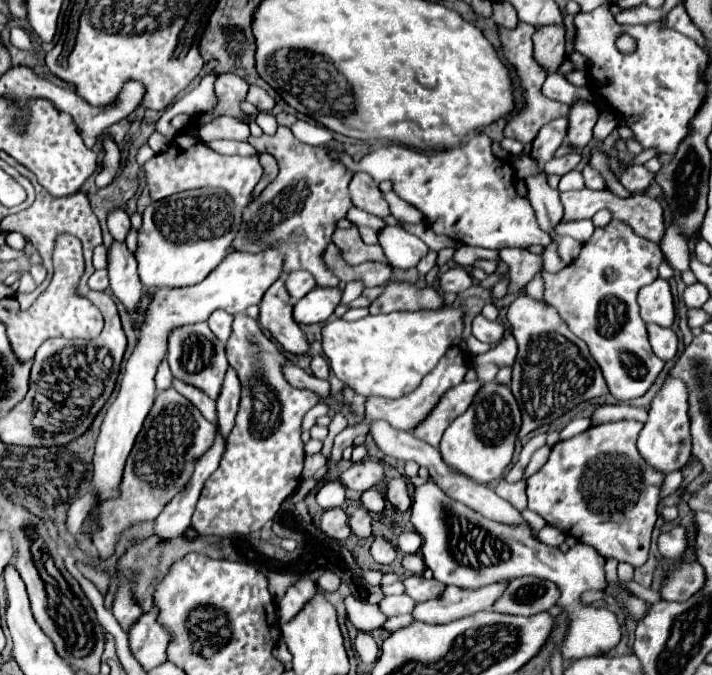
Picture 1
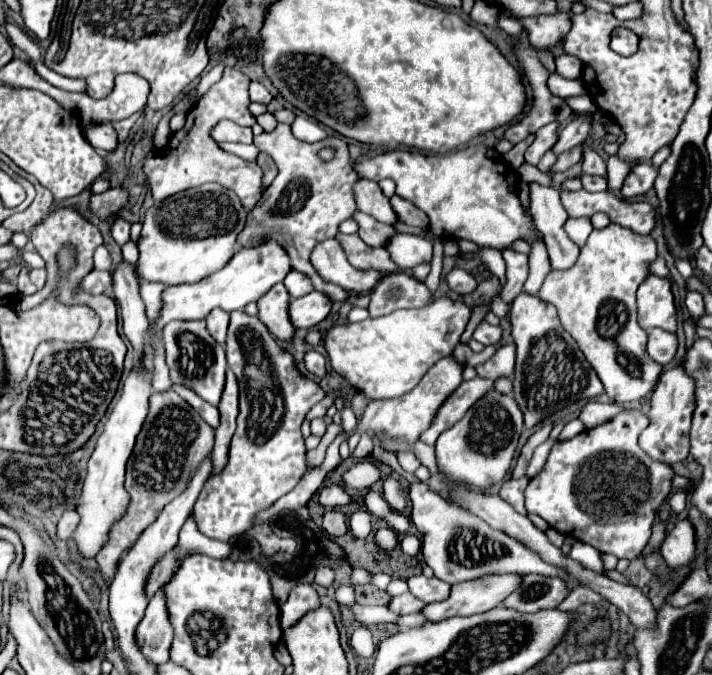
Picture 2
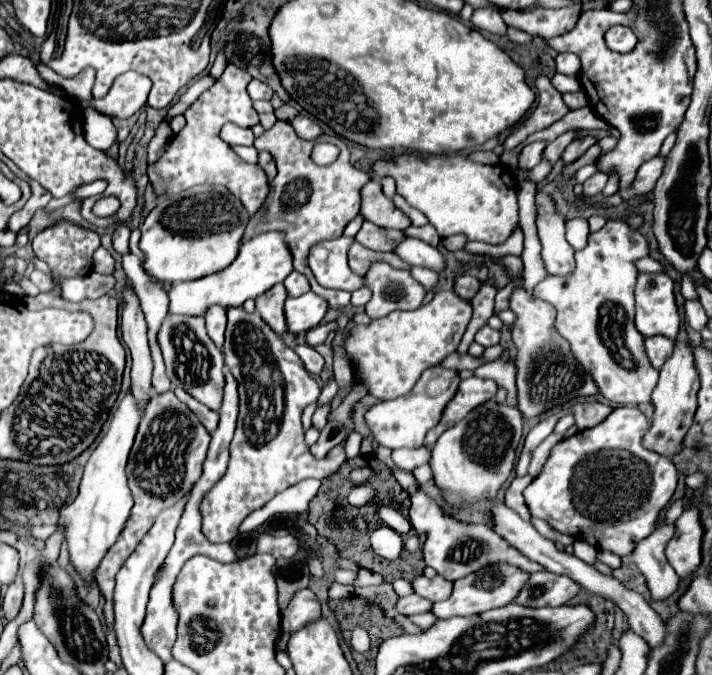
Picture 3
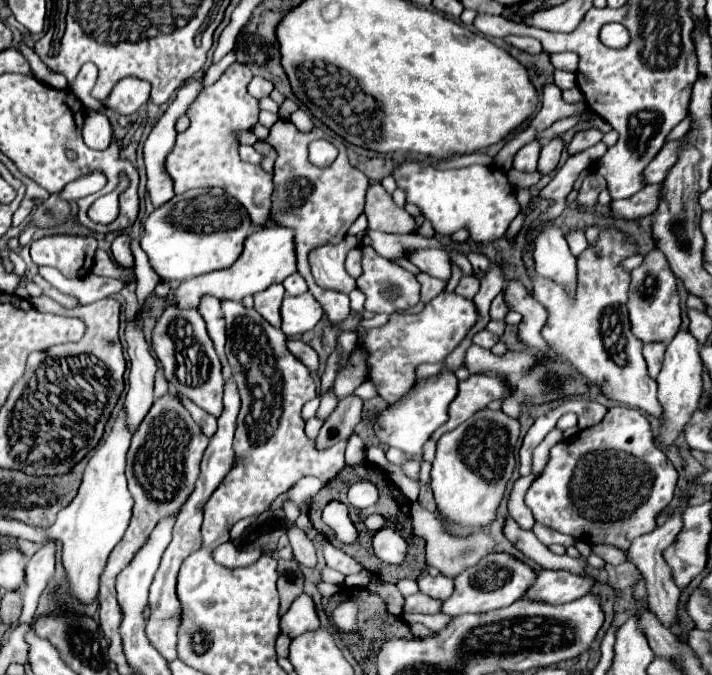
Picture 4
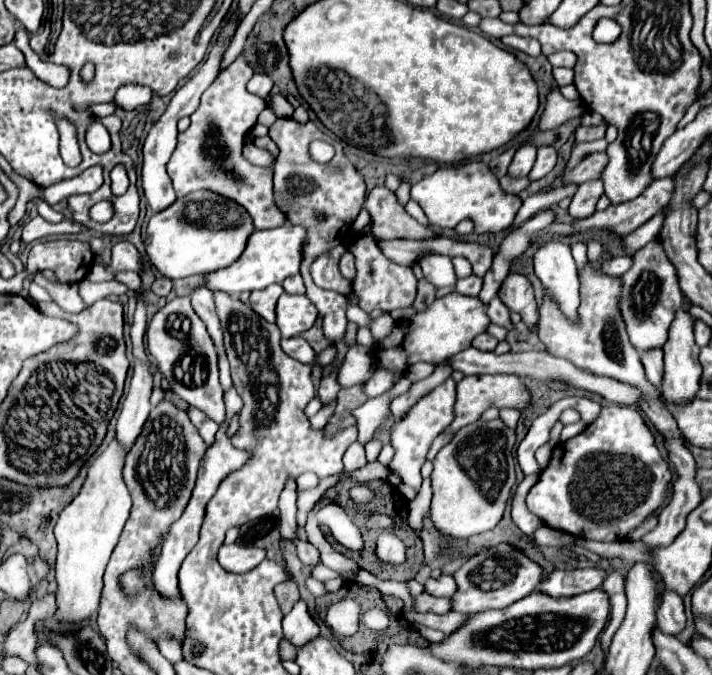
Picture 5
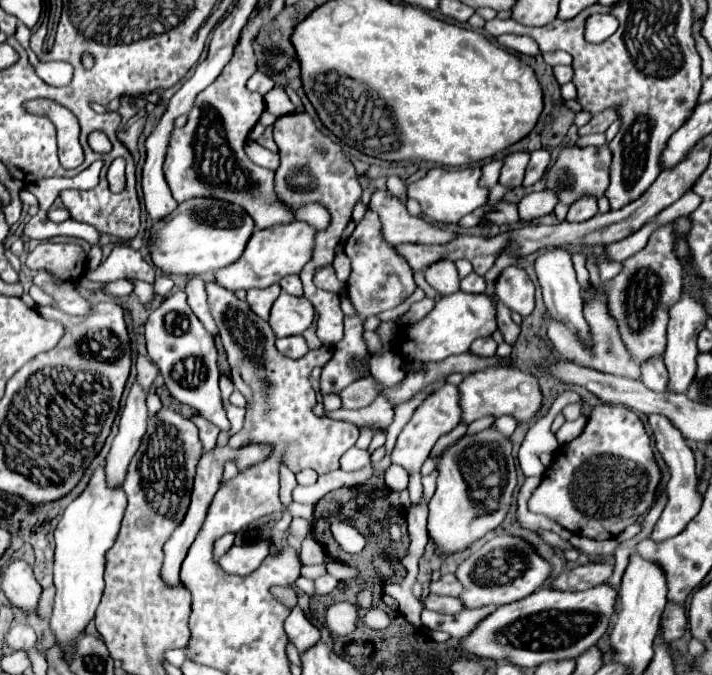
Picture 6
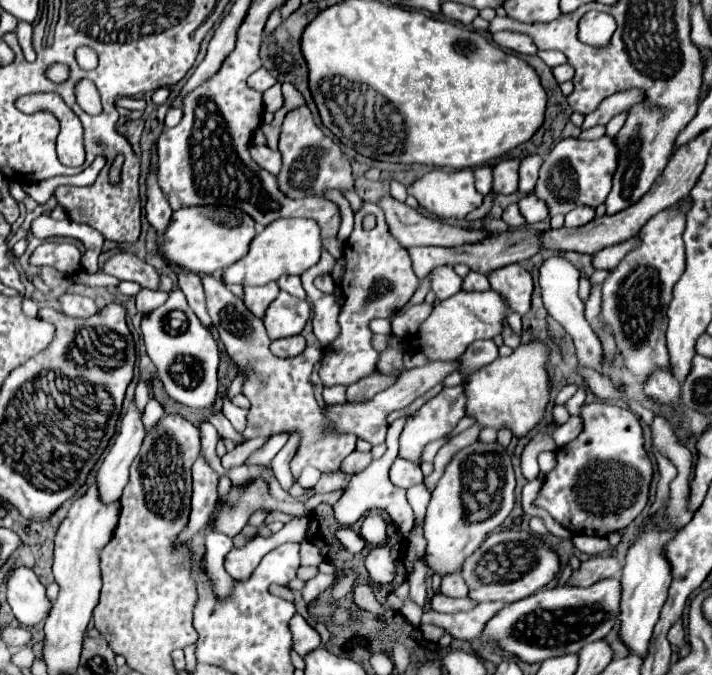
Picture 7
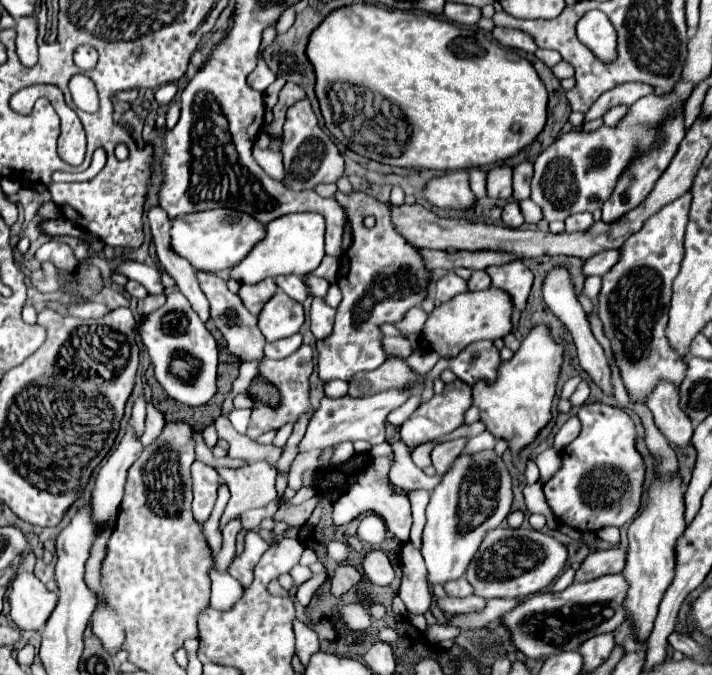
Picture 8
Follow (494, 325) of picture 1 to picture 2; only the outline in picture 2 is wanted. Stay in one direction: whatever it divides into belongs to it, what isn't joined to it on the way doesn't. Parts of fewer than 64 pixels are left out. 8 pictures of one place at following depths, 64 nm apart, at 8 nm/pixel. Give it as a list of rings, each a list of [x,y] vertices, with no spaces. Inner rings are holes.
[[[482,320],[482,322],[476,326],[472,338],[478,340],[478,342],[482,342],[484,346],[488,346],[488,344],[498,344],[500,338],[502,338],[502,328],[500,328],[500,326],[492,326],[492,324],[488,324],[486,320]]]

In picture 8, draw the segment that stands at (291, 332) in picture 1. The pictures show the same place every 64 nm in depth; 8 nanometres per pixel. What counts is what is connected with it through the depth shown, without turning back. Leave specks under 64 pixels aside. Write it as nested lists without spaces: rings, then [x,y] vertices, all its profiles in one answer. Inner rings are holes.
[[[268,278],[268,280],[262,280],[262,282],[258,282],[258,284],[242,284],[242,288],[240,288],[240,298],[242,298],[244,306],[246,306],[254,316],[258,316],[260,310],[264,308],[264,304],[276,294],[276,290],[278,290],[276,282],[274,282],[272,278]]]

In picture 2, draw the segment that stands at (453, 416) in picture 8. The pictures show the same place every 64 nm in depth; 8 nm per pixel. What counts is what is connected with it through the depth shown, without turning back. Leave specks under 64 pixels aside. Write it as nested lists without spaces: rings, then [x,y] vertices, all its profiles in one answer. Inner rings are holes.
[[[452,354],[446,356],[446,358],[442,358],[436,366],[432,366],[426,372],[426,376],[418,382],[418,386],[412,392],[408,392],[406,396],[400,396],[396,400],[372,400],[366,406],[366,410],[364,410],[364,414],[360,418],[360,422],[356,424],[354,432],[360,434],[362,428],[368,428],[376,436],[380,436],[380,434],[402,436],[408,442],[416,442],[420,438],[420,434],[432,424],[432,420],[434,420],[438,408],[442,406],[442,402],[460,386],[460,382],[462,382],[462,370],[464,370],[464,366],[458,364]]]

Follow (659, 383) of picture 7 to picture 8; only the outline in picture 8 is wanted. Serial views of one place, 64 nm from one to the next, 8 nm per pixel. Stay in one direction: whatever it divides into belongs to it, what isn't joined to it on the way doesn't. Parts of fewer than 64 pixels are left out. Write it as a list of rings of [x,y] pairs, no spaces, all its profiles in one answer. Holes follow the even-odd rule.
[[[660,380],[656,388],[652,390],[652,396],[648,396],[646,406],[652,410],[656,426],[660,432],[674,444],[674,446],[686,446],[690,444],[690,438],[694,434],[694,424],[684,416],[682,408],[678,406],[678,386],[670,384],[668,380]]]

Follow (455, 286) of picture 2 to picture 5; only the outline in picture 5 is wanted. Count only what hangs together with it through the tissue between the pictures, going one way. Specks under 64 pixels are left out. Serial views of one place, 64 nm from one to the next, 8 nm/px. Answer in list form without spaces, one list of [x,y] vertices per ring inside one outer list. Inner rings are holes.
[[[468,276],[468,278],[460,278],[456,282],[456,292],[464,294],[464,296],[478,296],[482,290],[482,278],[478,276]]]

